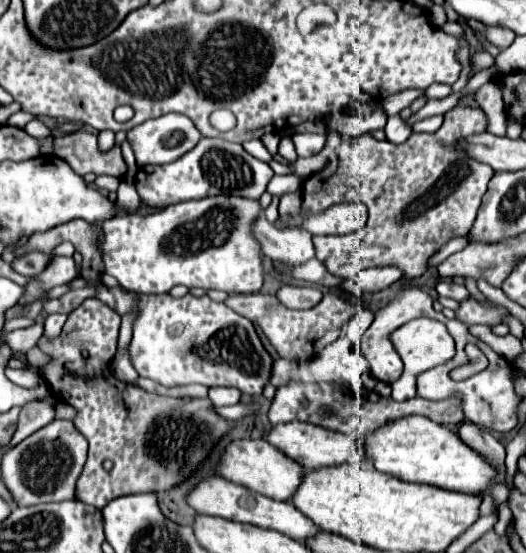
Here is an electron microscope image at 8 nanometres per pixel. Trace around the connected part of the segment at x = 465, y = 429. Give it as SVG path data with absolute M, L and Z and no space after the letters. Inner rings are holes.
M463 423L459 427L459 437L497 469L497 475L491 483L505 483L505 447L489 431L479 429L473 423Z

